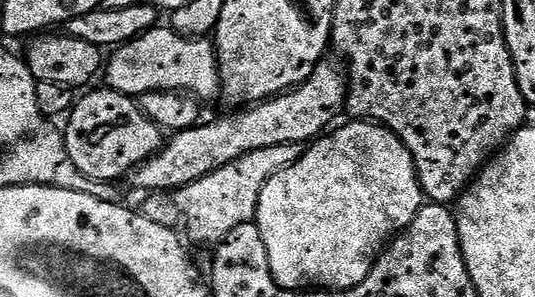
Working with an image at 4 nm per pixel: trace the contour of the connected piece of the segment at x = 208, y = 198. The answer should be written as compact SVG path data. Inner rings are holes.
M300 144L263 147L251 154L242 155L241 158L229 162L228 165L206 175L205 178L198 179L197 182L176 189L171 199L185 220L188 236L186 239L195 244L214 246L237 226L252 223L265 182L283 167L295 164L303 156L304 151Z

